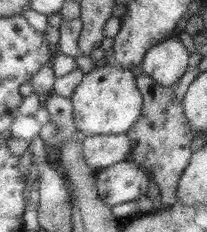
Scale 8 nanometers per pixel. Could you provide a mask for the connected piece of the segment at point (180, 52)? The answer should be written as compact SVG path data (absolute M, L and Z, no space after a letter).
M169 36L145 53L141 63L142 74L150 76L161 86L174 88L187 70L189 55L179 36Z

